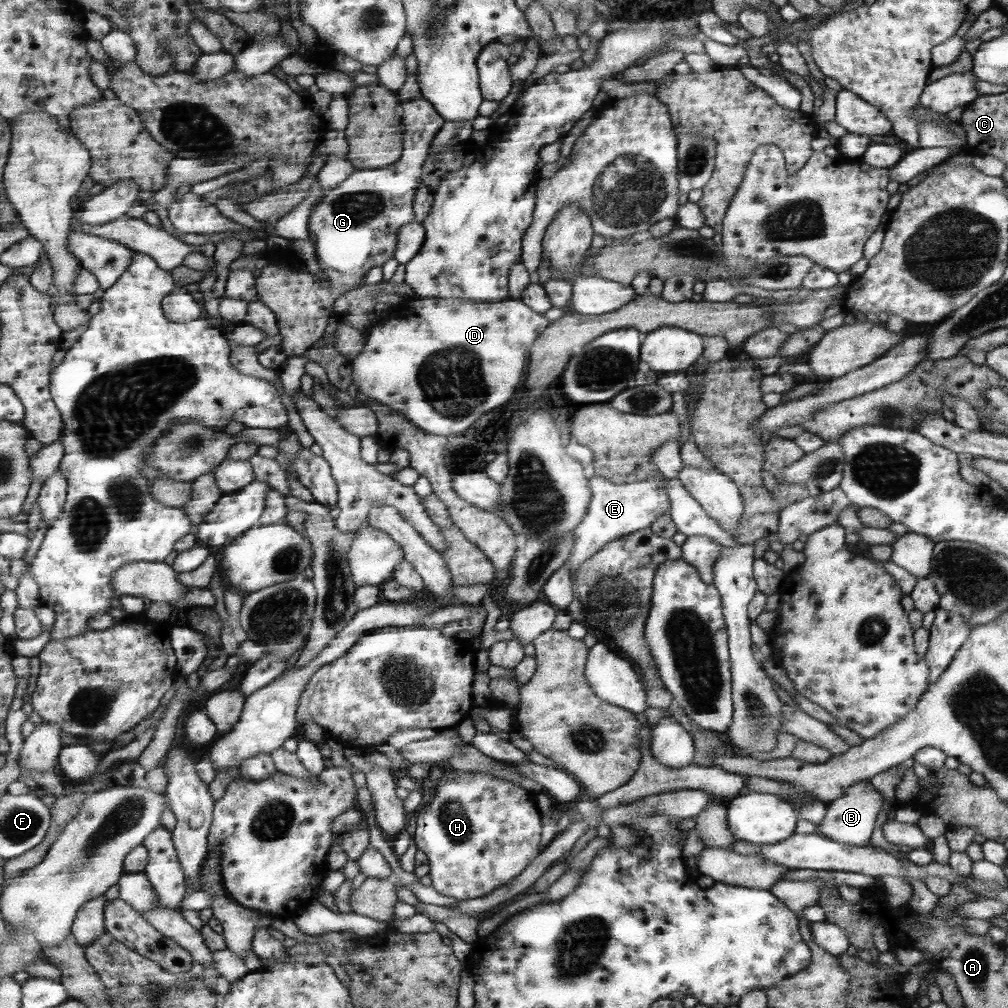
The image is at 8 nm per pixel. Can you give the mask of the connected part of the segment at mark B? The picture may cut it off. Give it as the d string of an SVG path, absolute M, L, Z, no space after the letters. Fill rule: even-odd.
M869 781L851 784L843 796L825 805L827 812L820 824L816 825L817 835L851 846L869 846L868 840L871 838L873 825L877 820L877 814L881 811L883 800L883 796L873 788Z

